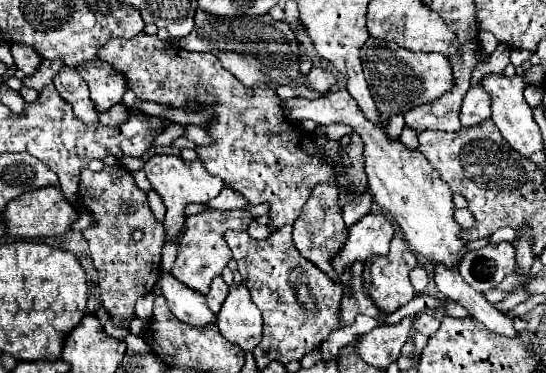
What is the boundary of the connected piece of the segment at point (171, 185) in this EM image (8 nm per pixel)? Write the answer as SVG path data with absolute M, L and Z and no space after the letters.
M155 154L151 156L145 166L143 166L153 190L157 194L161 194L165 206L167 206L167 214L165 214L165 228L167 228L167 240L171 240L173 236L177 236L177 230L183 226L185 222L185 206L191 202L209 202L211 198L215 198L221 190L223 190L223 182L217 176L211 176L209 172L205 172L203 164L199 160L187 162L179 156L167 156L167 154Z

